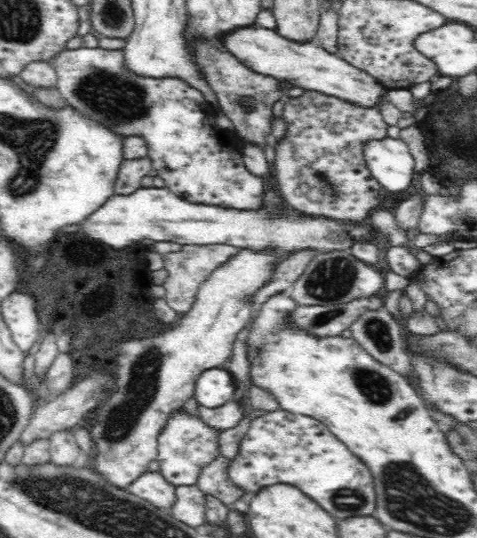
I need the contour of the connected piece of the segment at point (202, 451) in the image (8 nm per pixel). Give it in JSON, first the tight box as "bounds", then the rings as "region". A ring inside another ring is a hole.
{"bounds":[157,407,223,487],"region":[[[184,407],[174,409],[157,439],[159,472],[164,475],[166,482],[175,487],[196,485],[200,480],[202,468],[210,466],[221,456],[220,434],[222,432],[223,430],[206,423],[198,413],[192,414]]]}

